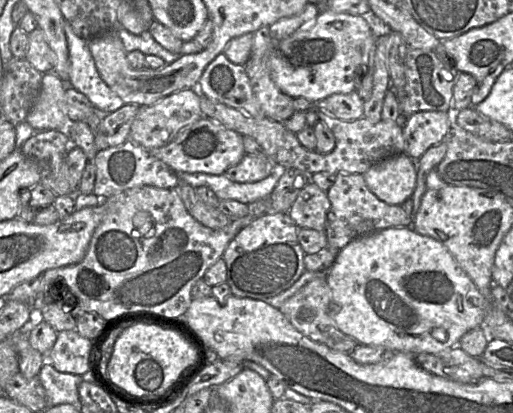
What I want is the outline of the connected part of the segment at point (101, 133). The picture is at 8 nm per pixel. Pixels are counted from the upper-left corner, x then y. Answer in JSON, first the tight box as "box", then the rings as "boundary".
{"box":[95,104,143,151],"boundary":[[[124,104],[115,112],[102,115],[95,138],[95,146],[98,151],[120,146],[130,140],[131,126],[140,106],[143,105]]]}

